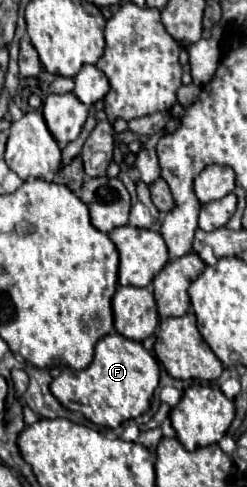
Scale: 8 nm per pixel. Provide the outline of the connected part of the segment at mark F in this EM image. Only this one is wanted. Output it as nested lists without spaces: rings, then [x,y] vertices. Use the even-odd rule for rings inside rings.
[[[110,332],[96,344],[96,356],[86,370],[74,372],[64,368],[58,378],[52,380],[50,392],[72,412],[82,412],[96,426],[118,428],[120,424],[138,418],[150,408],[152,394],[158,386],[158,362],[156,358],[134,340]]]

